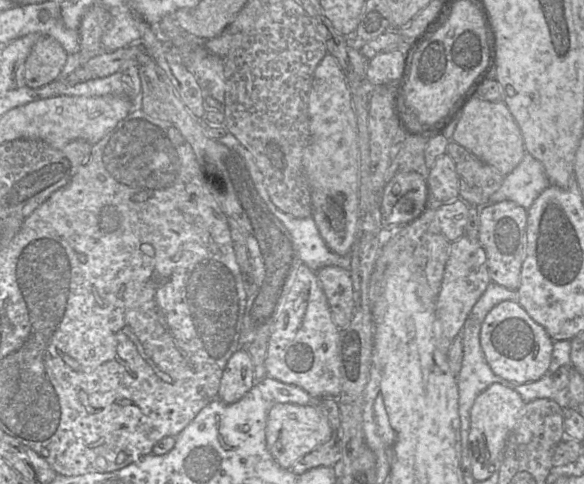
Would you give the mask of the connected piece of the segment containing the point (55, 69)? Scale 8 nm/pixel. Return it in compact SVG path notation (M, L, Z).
M42 36L25 63L25 81L30 88L41 88L60 78L68 53L53 37Z

